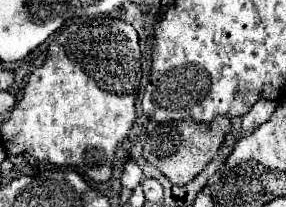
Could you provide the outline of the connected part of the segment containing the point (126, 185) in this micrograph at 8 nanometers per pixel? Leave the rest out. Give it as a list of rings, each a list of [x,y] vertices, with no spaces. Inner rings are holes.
[[[128,157],[124,161],[124,167],[122,167],[122,175],[120,175],[120,183],[122,183],[122,189],[134,189],[136,185],[140,185],[144,179],[142,175],[142,169],[140,165],[134,161],[134,157]]]

